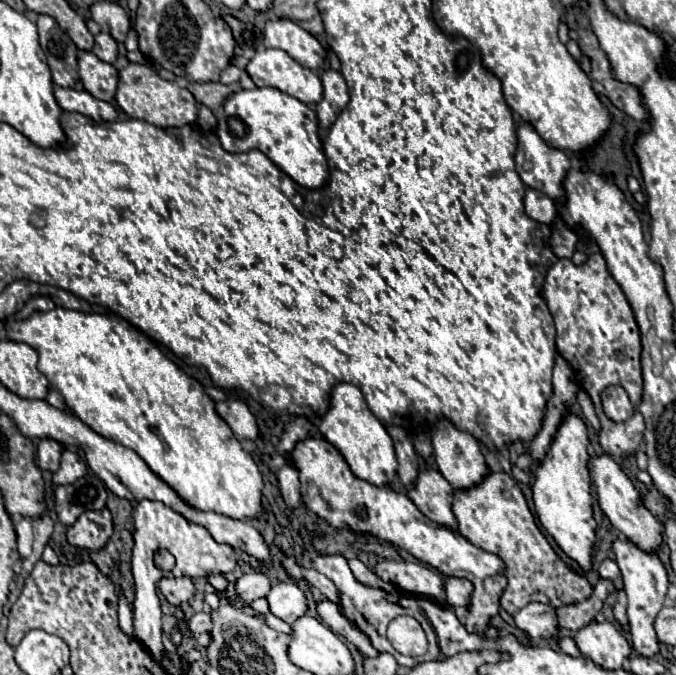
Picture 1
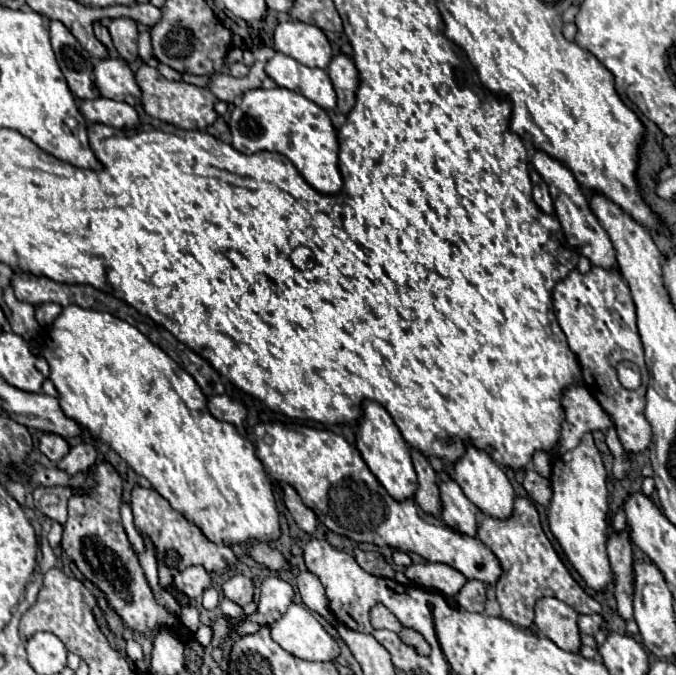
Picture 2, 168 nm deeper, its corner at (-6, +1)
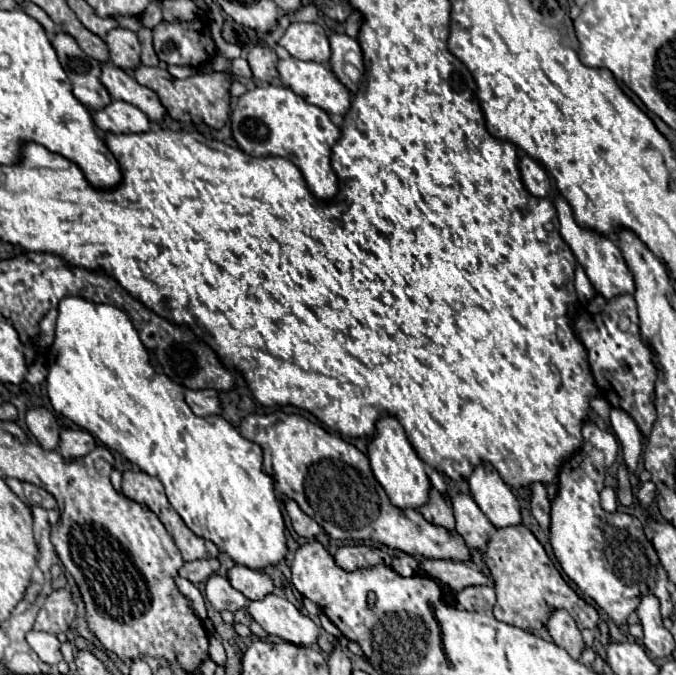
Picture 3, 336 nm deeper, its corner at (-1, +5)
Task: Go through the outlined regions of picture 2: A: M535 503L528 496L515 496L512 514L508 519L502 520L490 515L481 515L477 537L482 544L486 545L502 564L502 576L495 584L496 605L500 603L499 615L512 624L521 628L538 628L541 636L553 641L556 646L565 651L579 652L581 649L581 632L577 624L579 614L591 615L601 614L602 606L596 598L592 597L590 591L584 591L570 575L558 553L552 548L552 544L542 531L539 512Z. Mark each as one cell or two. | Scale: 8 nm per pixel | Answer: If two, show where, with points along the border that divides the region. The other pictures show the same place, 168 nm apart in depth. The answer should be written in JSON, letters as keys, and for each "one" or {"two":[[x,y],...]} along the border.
{"A":{"two":[[579,613],[562,600],[553,596],[544,596],[532,608],[532,623],[534,626]]}}

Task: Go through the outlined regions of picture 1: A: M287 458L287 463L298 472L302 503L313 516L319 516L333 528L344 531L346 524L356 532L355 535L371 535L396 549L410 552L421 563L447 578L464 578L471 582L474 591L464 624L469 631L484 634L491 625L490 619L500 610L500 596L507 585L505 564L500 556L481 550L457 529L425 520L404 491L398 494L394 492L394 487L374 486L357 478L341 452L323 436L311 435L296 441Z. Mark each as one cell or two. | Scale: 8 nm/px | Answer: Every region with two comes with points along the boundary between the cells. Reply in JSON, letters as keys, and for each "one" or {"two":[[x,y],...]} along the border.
{"A":"one"}

